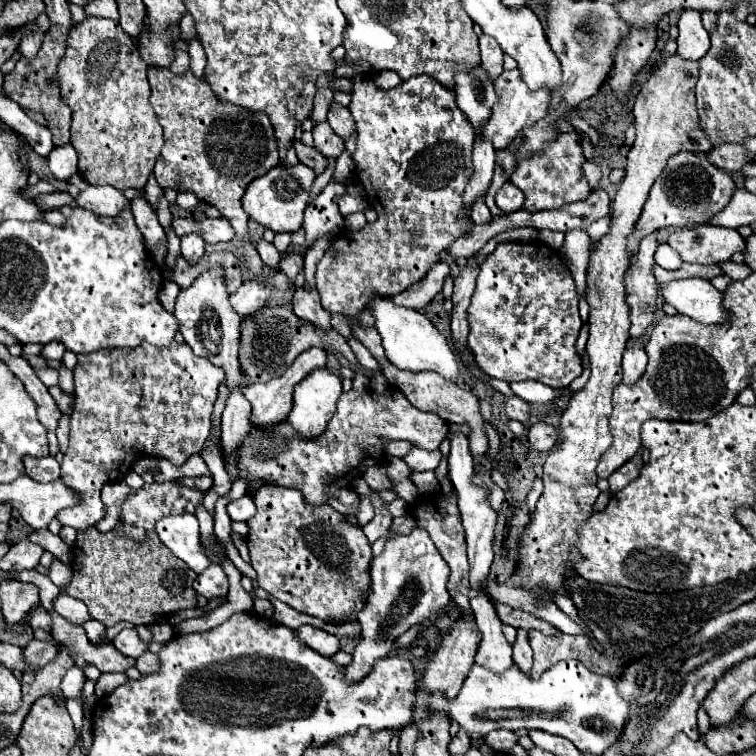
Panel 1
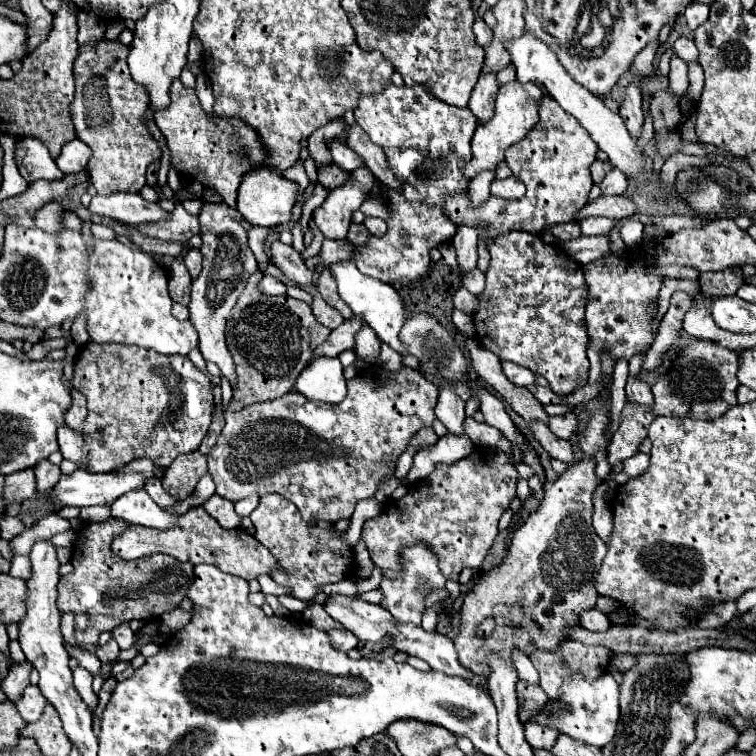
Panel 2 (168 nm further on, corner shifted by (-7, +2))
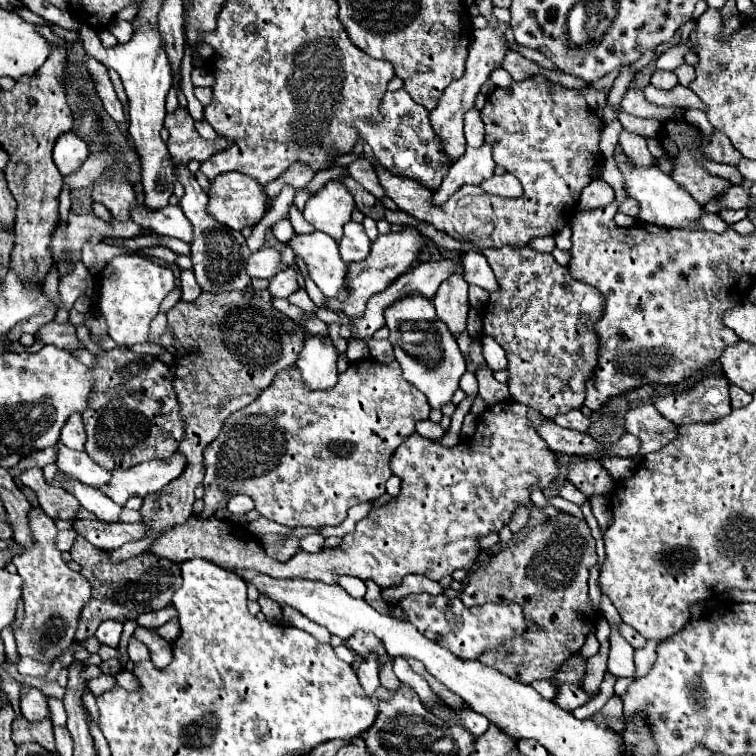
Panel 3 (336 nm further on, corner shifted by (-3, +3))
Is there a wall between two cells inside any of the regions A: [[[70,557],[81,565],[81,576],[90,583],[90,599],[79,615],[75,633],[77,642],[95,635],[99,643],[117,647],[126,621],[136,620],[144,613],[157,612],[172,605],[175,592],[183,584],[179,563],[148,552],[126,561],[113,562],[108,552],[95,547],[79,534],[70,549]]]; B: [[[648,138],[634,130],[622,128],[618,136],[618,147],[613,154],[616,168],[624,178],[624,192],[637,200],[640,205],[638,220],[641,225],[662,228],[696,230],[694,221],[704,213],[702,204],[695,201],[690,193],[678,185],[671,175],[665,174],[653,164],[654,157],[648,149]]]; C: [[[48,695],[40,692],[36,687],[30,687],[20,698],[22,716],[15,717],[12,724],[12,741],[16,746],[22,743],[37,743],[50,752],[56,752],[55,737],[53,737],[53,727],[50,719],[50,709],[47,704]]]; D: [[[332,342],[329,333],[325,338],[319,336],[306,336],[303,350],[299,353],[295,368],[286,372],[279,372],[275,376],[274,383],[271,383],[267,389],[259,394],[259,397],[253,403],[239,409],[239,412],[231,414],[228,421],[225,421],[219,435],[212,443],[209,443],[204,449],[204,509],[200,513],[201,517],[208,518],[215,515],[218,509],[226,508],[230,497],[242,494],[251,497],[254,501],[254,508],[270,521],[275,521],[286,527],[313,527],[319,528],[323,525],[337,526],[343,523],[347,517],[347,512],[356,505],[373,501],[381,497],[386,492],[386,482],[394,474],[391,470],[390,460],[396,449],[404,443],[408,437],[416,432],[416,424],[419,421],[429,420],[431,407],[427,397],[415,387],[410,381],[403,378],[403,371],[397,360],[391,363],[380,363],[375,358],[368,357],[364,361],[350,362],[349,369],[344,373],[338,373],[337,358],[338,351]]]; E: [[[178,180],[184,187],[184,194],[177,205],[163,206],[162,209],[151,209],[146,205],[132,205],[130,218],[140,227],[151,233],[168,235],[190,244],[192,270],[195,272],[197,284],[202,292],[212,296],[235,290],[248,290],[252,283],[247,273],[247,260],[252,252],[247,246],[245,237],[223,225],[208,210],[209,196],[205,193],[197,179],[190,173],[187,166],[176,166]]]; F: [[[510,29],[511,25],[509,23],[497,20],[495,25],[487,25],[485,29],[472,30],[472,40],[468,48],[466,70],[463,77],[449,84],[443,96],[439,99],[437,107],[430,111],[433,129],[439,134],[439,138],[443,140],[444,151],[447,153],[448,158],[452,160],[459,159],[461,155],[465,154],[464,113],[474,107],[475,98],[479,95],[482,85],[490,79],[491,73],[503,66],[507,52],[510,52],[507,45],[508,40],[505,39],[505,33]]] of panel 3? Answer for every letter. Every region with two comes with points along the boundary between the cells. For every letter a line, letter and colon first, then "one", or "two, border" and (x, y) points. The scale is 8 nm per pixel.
A: two, border (123, 623), (118, 620), (104, 620), (96, 629), (95, 634)
B: two, border (618, 147), (635, 163), (640, 165), (651, 164)
C: two, border (21, 716), (28, 720), (48, 717)
D: two, border (296, 365), (302, 382), (308, 388), (316, 390), (330, 388), (336, 382), (338, 373)
E: two, border (178, 204), (191, 226), (190, 244)
F: one

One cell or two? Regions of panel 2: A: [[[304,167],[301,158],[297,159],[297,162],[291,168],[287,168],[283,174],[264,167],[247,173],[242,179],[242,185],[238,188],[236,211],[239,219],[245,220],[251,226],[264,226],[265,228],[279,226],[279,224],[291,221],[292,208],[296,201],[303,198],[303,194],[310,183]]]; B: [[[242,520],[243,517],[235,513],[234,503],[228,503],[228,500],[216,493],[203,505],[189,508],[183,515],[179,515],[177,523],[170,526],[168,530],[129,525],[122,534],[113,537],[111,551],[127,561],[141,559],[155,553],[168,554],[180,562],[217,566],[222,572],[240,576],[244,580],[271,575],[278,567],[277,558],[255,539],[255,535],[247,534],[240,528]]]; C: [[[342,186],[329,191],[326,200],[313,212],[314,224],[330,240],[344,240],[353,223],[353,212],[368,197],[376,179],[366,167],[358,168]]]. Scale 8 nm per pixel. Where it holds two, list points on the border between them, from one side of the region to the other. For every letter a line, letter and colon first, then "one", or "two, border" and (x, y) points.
A: two, border (281, 175), (291, 179), (297, 185), (296, 200)
B: two, border (202, 505), (223, 527), (239, 528)
C: one

